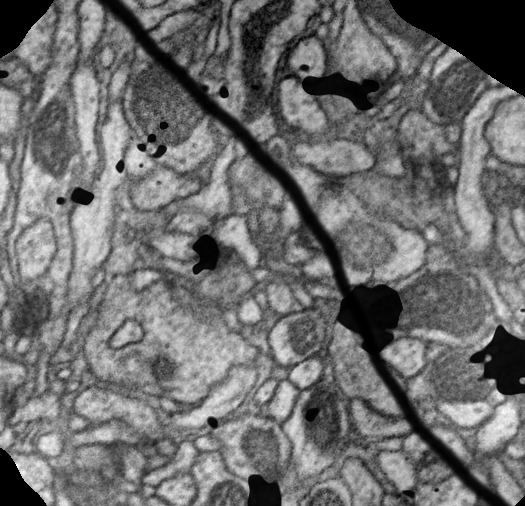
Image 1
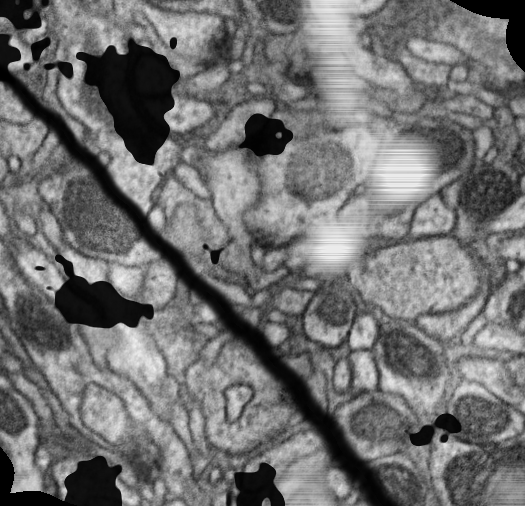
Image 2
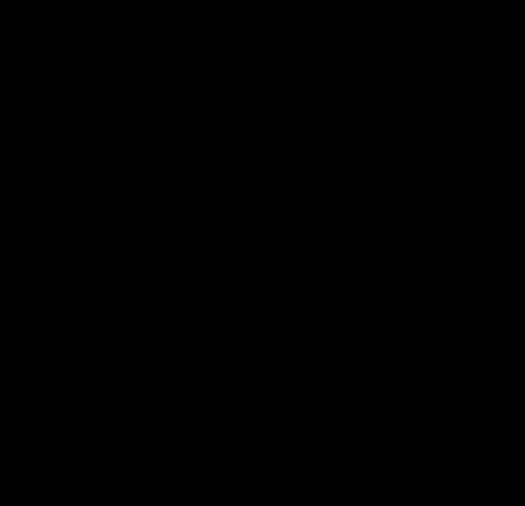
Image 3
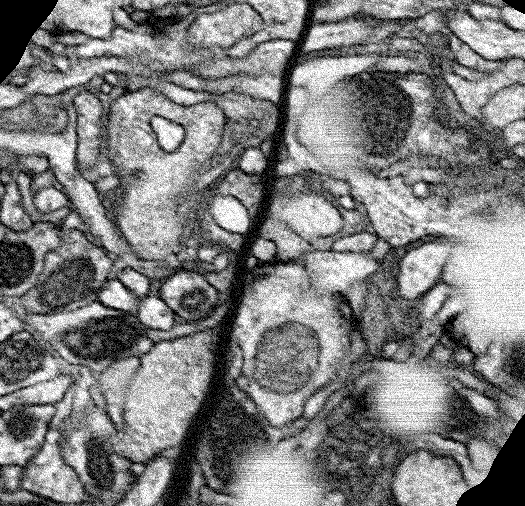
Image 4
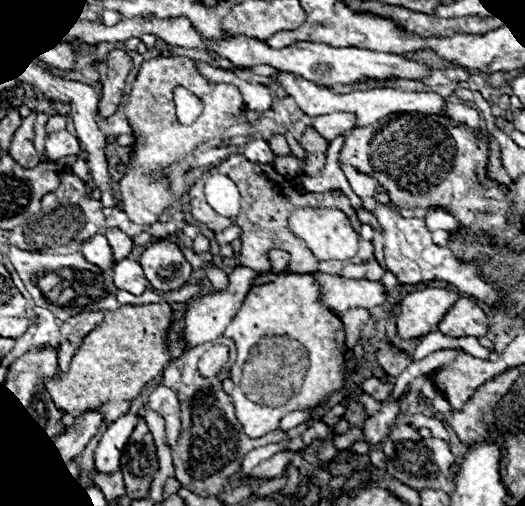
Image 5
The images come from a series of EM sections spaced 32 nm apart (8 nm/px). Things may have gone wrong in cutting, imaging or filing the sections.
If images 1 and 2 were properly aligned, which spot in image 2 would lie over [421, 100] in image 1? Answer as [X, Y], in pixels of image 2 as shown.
[266, 25]

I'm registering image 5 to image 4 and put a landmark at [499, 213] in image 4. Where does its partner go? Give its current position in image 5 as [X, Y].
[509, 278]

